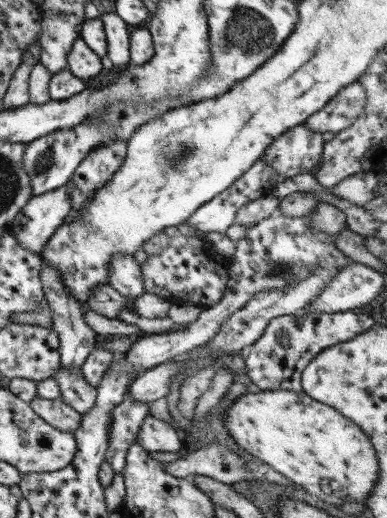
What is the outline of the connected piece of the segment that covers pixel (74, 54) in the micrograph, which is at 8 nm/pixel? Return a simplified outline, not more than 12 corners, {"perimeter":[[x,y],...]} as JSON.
{"perimeter":[[78,38],[66,67],[86,80],[103,72],[100,57]]}

